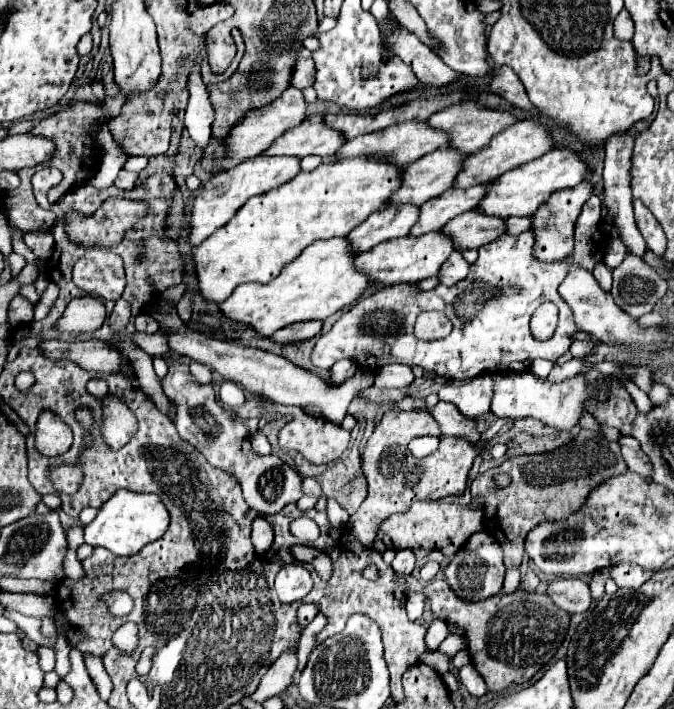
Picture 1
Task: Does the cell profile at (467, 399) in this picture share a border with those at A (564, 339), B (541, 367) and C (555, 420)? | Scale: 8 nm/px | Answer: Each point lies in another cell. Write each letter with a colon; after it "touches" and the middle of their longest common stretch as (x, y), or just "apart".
A: touches (481, 375)
B: apart
C: touches (493, 392)

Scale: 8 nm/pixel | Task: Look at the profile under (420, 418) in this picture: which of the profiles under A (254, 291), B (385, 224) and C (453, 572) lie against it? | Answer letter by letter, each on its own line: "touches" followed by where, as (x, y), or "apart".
A: apart
B: apart
C: apart

